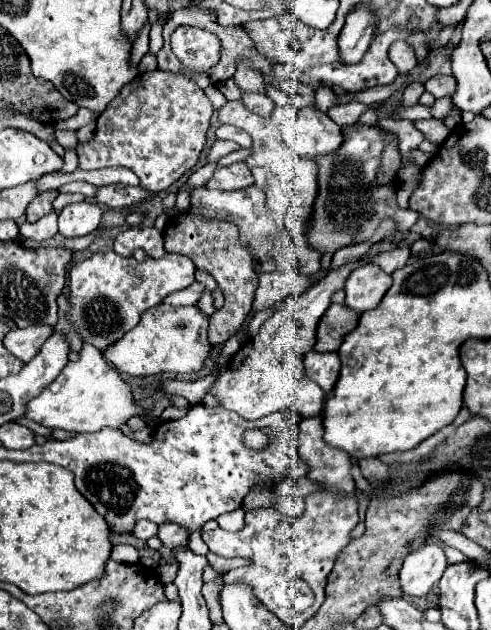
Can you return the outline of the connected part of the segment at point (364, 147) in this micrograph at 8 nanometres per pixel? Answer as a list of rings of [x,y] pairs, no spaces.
[[[353,125],[343,129],[343,137],[345,141],[335,153],[317,157],[319,195],[315,199],[315,211],[311,217],[307,237],[309,237],[309,243],[323,253],[329,253],[329,251],[335,253],[341,247],[371,239],[377,225],[385,217],[395,219],[399,233],[407,233],[419,217],[411,209],[397,207],[393,185],[379,187],[375,181],[381,165],[381,153],[385,149],[383,129]]]

